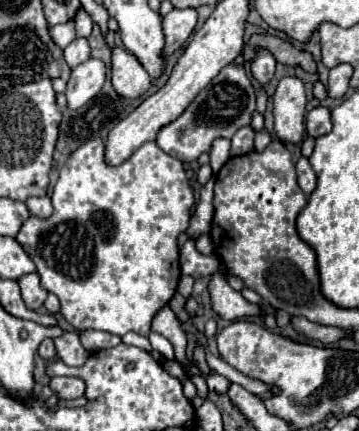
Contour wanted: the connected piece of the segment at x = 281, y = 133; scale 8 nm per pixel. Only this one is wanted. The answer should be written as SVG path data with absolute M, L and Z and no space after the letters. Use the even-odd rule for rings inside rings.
M287 76L279 82L273 96L275 132L283 142L299 142L305 130L305 86L301 78Z

